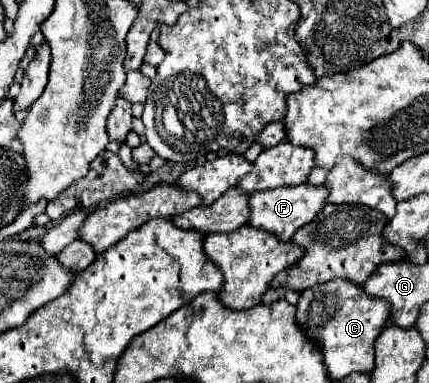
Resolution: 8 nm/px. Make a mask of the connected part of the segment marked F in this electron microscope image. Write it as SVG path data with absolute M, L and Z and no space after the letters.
M300 184L300 186L282 186L272 190L254 192L250 196L250 224L256 228L264 228L268 232L274 232L282 242L290 242L292 234L302 228L304 224L312 222L318 212L326 206L328 188L326 186L312 186L312 184Z

